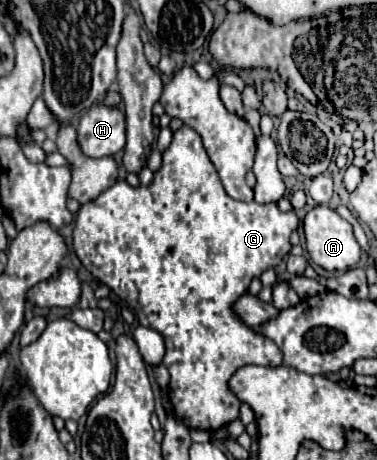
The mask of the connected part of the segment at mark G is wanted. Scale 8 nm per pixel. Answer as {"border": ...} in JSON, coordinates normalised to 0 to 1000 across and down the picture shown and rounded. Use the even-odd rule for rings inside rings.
{"border":[[[485,274],[475,278],[464,291],[459,291],[459,304],[448,313],[448,322],[432,330],[432,357],[427,365],[416,370],[411,396],[401,396],[395,404],[342,404],[332,391],[310,391],[294,409],[284,409],[279,417],[263,422],[263,430],[220,443],[204,461],[204,478],[199,478],[199,496],[194,496],[194,543],[204,552],[204,561],[220,570],[220,578],[257,604],[268,609],[273,617],[284,617],[316,648],[326,648],[358,678],[369,704],[379,709],[395,709],[406,717],[416,717],[432,739],[438,739],[438,778],[432,778],[432,791],[448,800],[448,813],[454,813],[454,830],[448,830],[448,870],[459,878],[459,904],[469,909],[469,917],[480,917],[485,926],[496,930],[528,930],[528,935],[549,935],[549,939],[565,939],[565,935],[581,935],[592,926],[602,926],[613,913],[634,909],[634,865],[623,865],[618,848],[607,843],[607,822],[639,800],[639,796],[655,796],[655,791],[687,791],[687,796],[745,796],[751,791],[751,770],[745,761],[714,739],[703,735],[698,726],[687,726],[682,717],[660,713],[645,696],[634,696],[634,687],[623,683],[618,674],[618,661],[645,643],[655,639],[660,630],[660,617],[671,604],[687,604],[703,587],[714,583],[729,583],[767,548],[772,548],[772,526],[767,526],[767,513],[772,504],[793,491],[793,474],[782,470],[782,461],[745,461],[735,443],[682,443],[682,439],[634,439],[634,435],[618,435],[613,426],[602,426],[602,417],[592,413],[592,400],[581,391],[581,378],[565,361],[565,352],[554,348],[544,322],[538,322],[538,309],[533,309],[533,296],[501,278],[501,274]]]}

